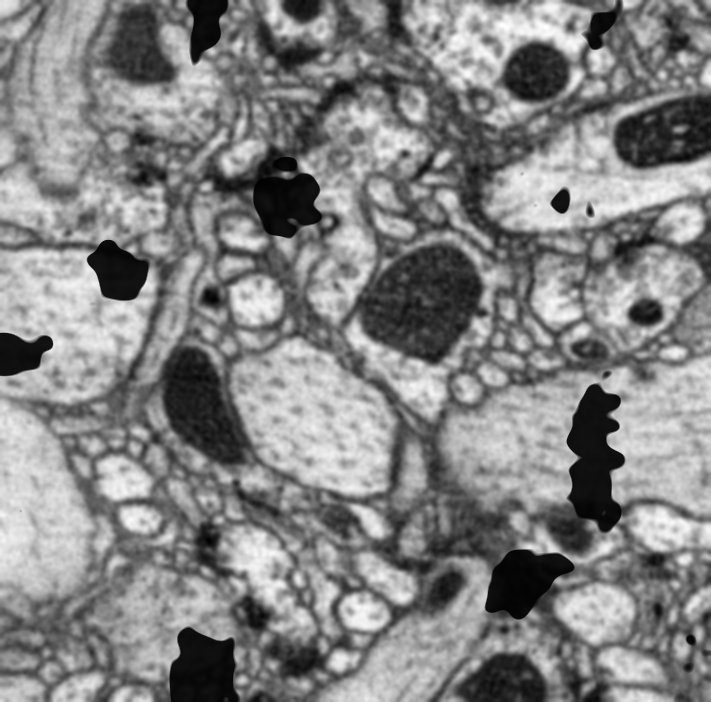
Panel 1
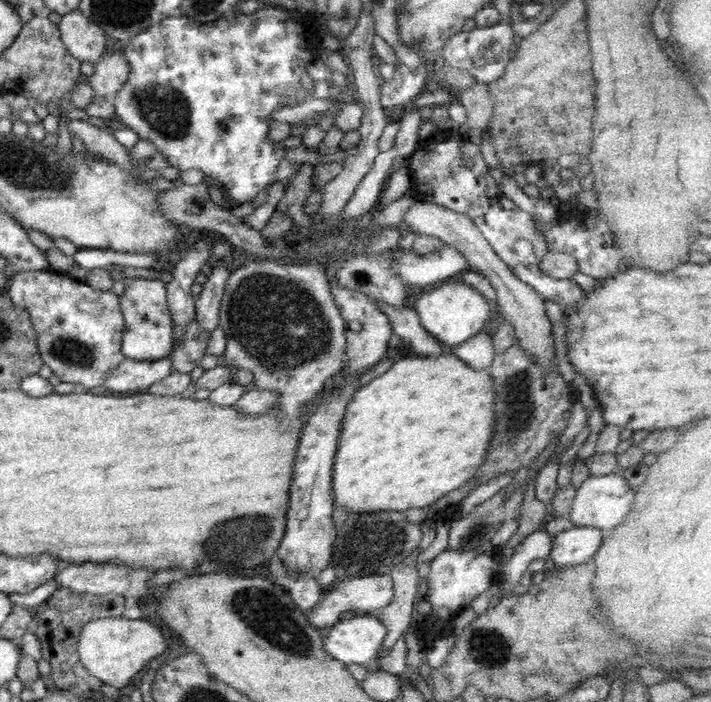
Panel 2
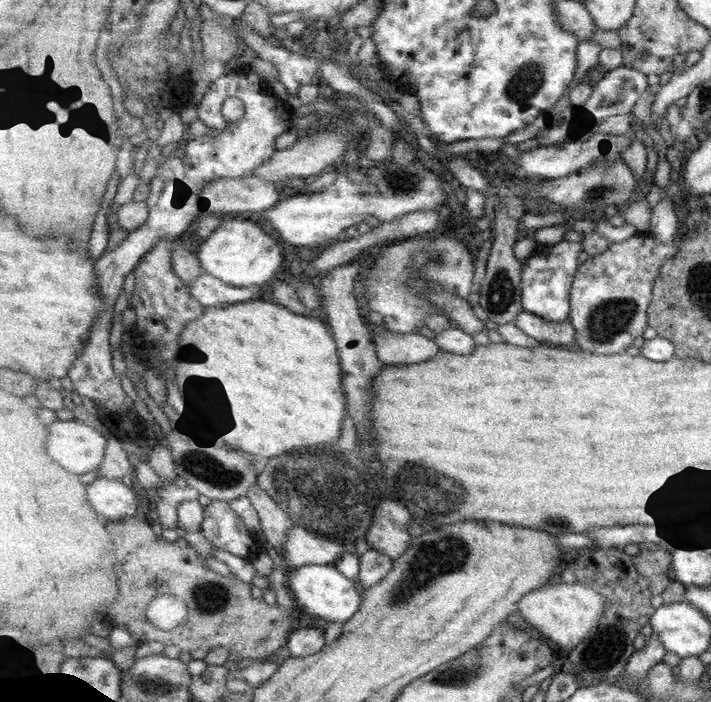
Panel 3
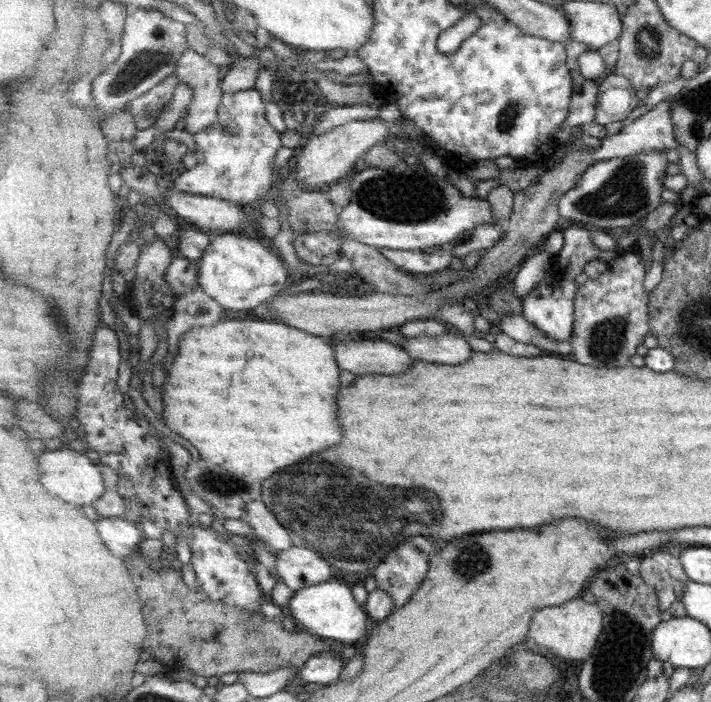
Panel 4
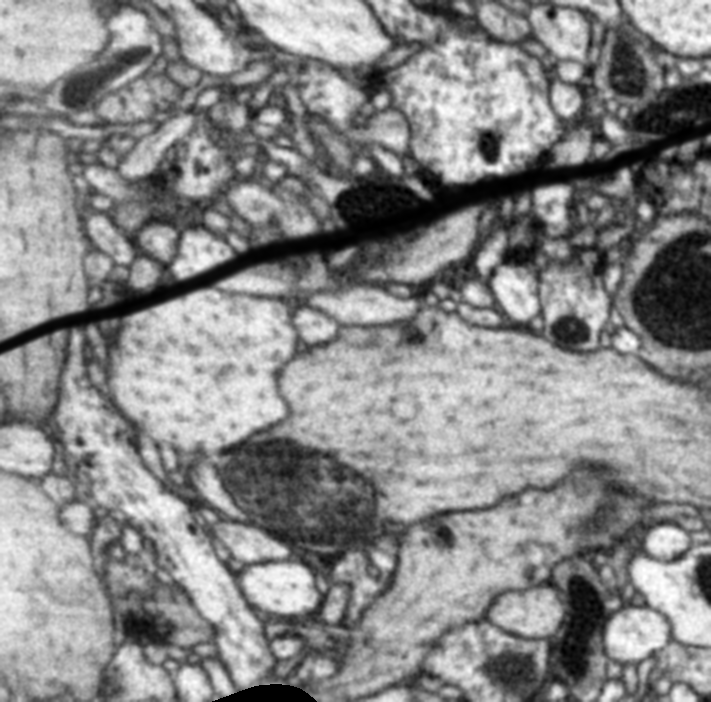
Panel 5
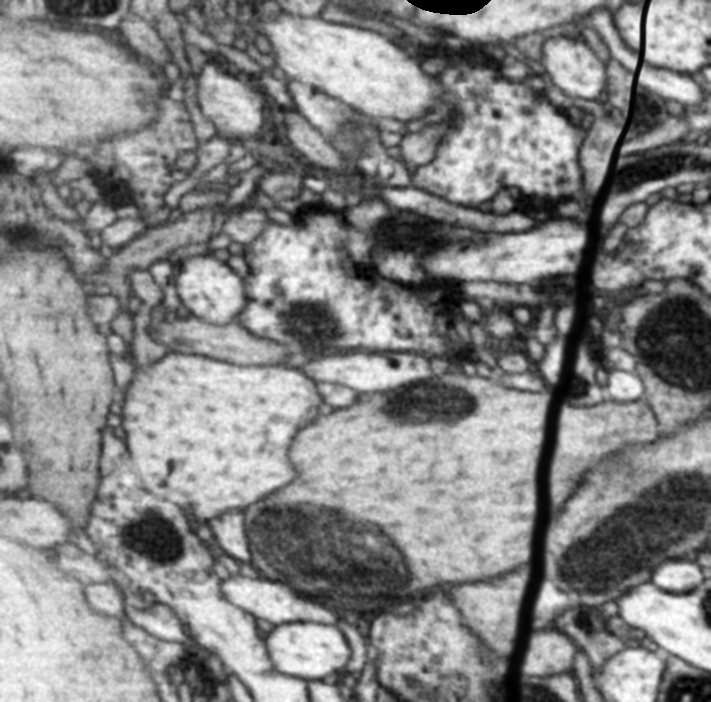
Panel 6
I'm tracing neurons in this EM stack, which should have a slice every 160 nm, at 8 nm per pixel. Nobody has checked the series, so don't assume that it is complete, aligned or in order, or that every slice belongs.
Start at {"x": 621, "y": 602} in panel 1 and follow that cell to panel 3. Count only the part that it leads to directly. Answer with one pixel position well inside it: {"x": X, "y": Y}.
{"x": 565, "y": 614}

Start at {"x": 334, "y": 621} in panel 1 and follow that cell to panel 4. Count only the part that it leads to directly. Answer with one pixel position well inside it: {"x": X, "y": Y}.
{"x": 257, "y": 515}

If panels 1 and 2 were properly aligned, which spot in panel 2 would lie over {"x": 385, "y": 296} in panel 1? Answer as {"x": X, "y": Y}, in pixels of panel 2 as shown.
{"x": 318, "y": 323}

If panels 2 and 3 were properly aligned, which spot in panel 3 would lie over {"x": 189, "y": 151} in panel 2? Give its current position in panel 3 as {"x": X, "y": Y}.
{"x": 512, "y": 107}

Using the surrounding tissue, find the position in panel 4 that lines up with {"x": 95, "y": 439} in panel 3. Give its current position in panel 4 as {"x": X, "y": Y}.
{"x": 107, "y": 470}

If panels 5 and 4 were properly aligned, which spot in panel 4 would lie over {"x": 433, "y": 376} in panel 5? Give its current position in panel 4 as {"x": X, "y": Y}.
{"x": 465, "y": 401}

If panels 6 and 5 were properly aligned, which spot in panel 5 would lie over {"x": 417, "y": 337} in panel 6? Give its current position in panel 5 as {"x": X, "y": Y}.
{"x": 377, "y": 260}

